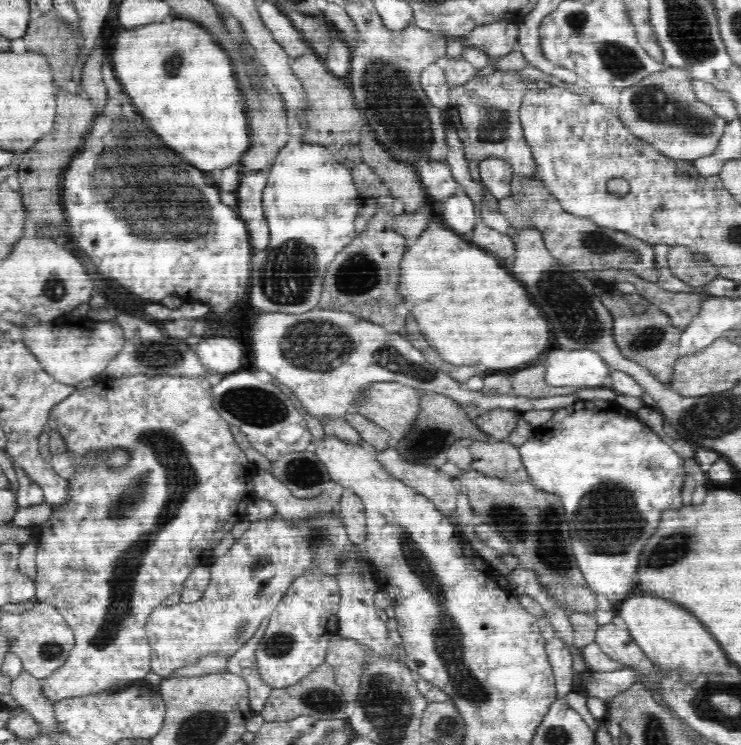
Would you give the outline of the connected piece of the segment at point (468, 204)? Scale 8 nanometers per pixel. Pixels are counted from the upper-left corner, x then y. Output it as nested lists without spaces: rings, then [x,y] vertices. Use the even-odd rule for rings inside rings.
[[[459,186],[455,193],[444,200],[443,203],[443,226],[454,230],[458,235],[466,234],[463,238],[469,238],[479,218],[474,208],[474,201]]]

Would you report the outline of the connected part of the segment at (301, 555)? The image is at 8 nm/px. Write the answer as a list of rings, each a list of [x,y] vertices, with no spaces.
[[[333,512],[318,515],[306,522],[291,524],[278,514],[256,519],[250,528],[236,540],[223,555],[214,557],[208,564],[211,581],[205,588],[202,598],[193,603],[178,603],[172,606],[157,606],[145,622],[147,637],[151,646],[151,670],[163,678],[172,676],[177,668],[193,665],[204,655],[224,655],[230,658],[235,651],[248,642],[258,630],[266,616],[270,616],[282,600],[293,580],[308,572],[322,572],[323,576],[336,577],[348,560],[355,561],[355,576],[364,576],[366,560],[363,549],[350,541],[343,520]]]

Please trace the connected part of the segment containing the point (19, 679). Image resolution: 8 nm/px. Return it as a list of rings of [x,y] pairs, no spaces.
[[[22,669],[22,672],[12,679],[9,694],[36,719],[36,723],[40,726],[46,728],[56,726],[56,720],[52,717],[54,715],[54,701],[47,700],[43,696],[39,678]]]

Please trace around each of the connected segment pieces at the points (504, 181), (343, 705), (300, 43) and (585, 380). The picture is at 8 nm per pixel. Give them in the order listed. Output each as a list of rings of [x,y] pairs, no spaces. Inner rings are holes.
[[[490,157],[479,164],[481,182],[495,197],[508,198],[510,182],[513,177],[513,166],[504,159]]]
[[[324,662],[293,685],[272,689],[260,715],[267,722],[284,722],[302,716],[322,721],[346,721],[349,704],[343,696],[342,689],[337,685],[333,668]]]
[[[262,2],[255,4],[256,10],[260,12],[261,19],[264,24],[272,30],[274,40],[284,48],[288,55],[298,58],[312,52],[308,48],[308,44],[302,40],[302,34],[294,28],[294,24],[290,22],[290,16],[284,16],[278,6],[274,6],[274,2]]]
[[[554,350],[546,356],[545,380],[552,387],[588,386],[596,389],[607,385],[612,368],[597,352]]]

